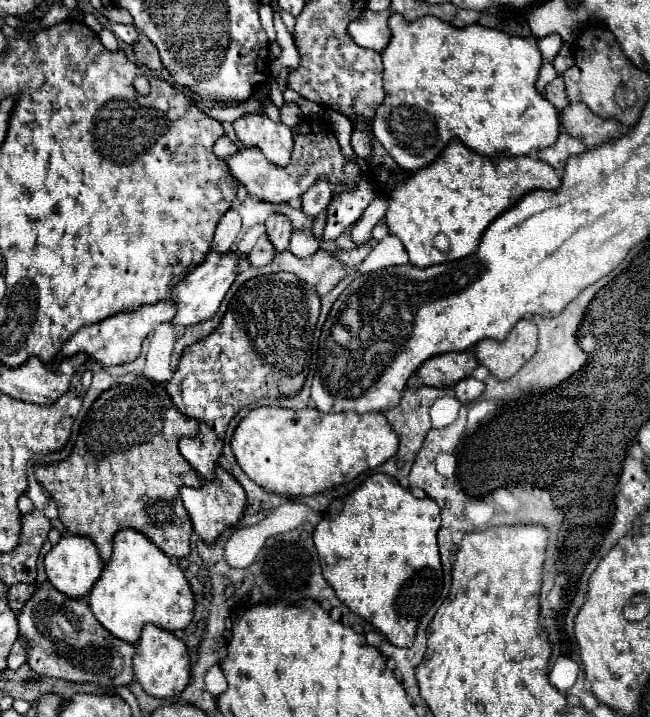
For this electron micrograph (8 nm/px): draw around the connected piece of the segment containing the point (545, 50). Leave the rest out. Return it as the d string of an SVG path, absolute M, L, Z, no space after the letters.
M550 35L550 37L544 37L538 41L538 47L540 47L540 53L542 53L542 59L548 59L552 61L556 57L556 53L560 51L562 47L562 37L560 35Z

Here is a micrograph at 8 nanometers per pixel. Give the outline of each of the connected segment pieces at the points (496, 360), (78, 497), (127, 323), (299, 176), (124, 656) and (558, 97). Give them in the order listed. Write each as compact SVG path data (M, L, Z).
M522 319L506 341L484 339L474 347L476 357L490 373L498 379L510 379L516 371L522 369L526 361L532 359L538 347L538 329L530 319Z
M130 377L130 383L124 383L124 385L118 385L114 389L108 389L104 391L92 405L86 421L82 423L82 429L80 429L80 435L78 435L78 441L74 445L74 451L72 455L62 461L62 463L56 463L56 465L38 465L36 467L36 477L38 477L38 483L50 493L50 497L56 501L58 505L58 511L60 511L60 521L66 525L66 529L72 533L72 535L84 535L88 539L92 539L100 551L100 557L104 561L110 561L112 557L112 541L114 541L114 535L120 531L120 529L134 529L138 533L142 533L144 537L148 537L156 547L160 547L168 557L186 557L190 553L190 535L192 535L192 521L188 517L188 511L184 509L182 505L182 499L180 499L180 487L200 487L202 481L198 477L198 473L190 467L190 463L180 455L178 451L178 441L182 437L194 437L198 433L198 421L196 419L188 419L184 415L180 415L180 411L176 411L172 399L168 397L166 389L162 385L152 385L148 381L144 381L142 377Z
M160 301L160 303L154 303L154 305L144 305L136 311L130 311L130 313L118 313L118 315L112 315L100 323L94 323L94 325L88 325L88 327L82 327L60 351L60 357L74 357L76 353L88 353L94 361L100 361L102 365L110 367L110 365L122 365L122 363L130 363L134 361L138 355L140 355L140 347L142 347L142 341L154 333L154 329L160 325L160 323L166 323L172 319L174 315L174 307L170 301Z
M312 121L312 125L296 125L292 133L294 133L294 151L288 167L276 167L268 163L268 159L262 155L262 151L256 151L256 147L240 149L232 157L226 157L232 177L238 183L242 183L252 197L268 203L288 203L290 199L302 197L304 191L308 191L308 187L312 187L312 183L316 183L316 179L320 177L326 177L332 185L358 183L360 167L342 155L330 125Z
M44 583L18 615L18 627L20 637L28 643L28 665L38 675L52 675L74 683L94 683L110 689L134 681L132 657L136 647L104 631L86 599L68 599L50 583Z
M556 77L556 79L546 87L544 97L546 97L558 111L562 111L562 109L570 103L568 97L566 97L566 89L564 89L564 81L562 81L562 77Z

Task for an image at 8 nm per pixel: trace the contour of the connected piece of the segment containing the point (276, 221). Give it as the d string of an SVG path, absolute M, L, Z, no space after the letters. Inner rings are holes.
M270 215L266 223L266 235L270 237L276 253L282 253L288 249L288 241L292 235L292 225L284 215Z

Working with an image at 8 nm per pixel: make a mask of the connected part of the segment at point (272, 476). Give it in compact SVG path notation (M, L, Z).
M258 407L244 417L232 437L232 451L242 471L260 487L276 495L316 495L326 489L354 481L358 475L386 463L398 451L398 435L388 425L384 413L340 413L324 415L312 407L290 411L280 407Z

